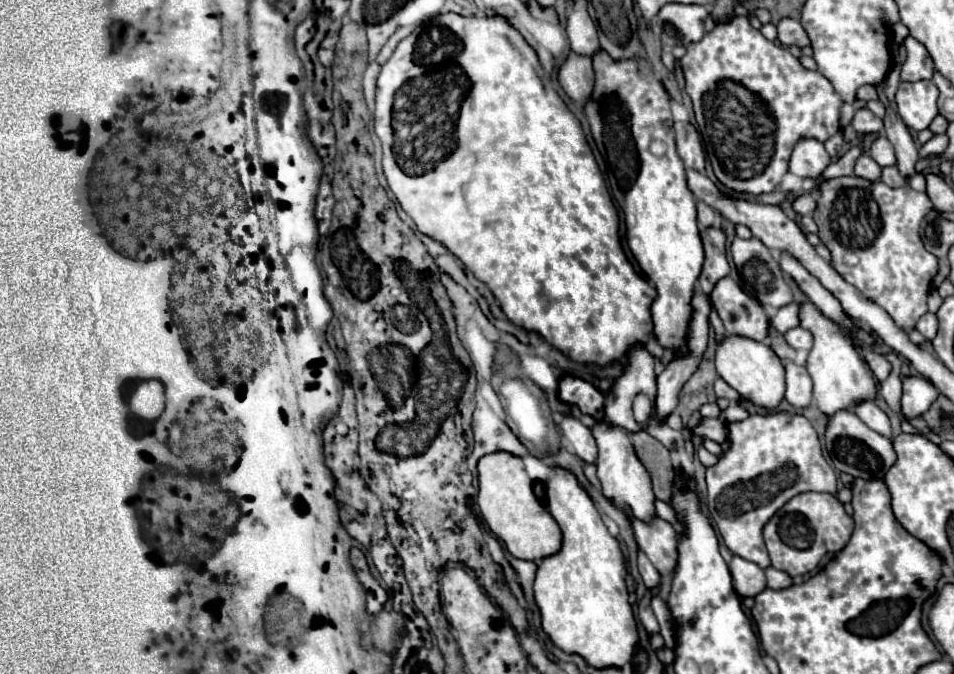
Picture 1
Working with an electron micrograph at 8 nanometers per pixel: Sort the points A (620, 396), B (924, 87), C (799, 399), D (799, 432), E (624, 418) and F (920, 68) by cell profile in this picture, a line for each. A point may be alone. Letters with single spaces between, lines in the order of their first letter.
A E
B
C
D
F

